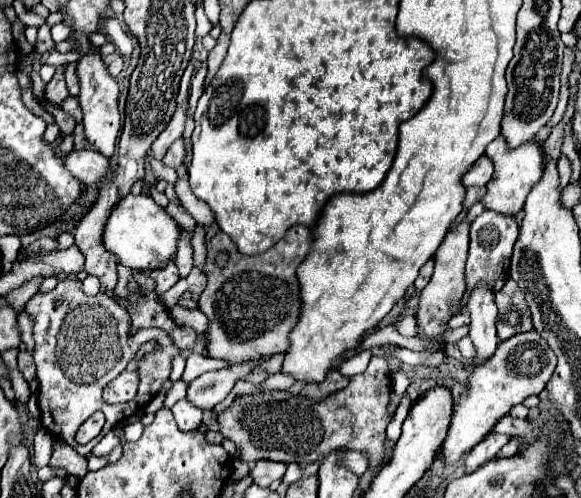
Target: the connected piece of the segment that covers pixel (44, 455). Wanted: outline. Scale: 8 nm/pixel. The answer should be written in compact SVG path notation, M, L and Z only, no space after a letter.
M40 428L38 434L34 436L34 456L32 456L32 462L34 462L36 468L42 468L42 466L48 466L50 456L52 456L52 434L44 432Z

